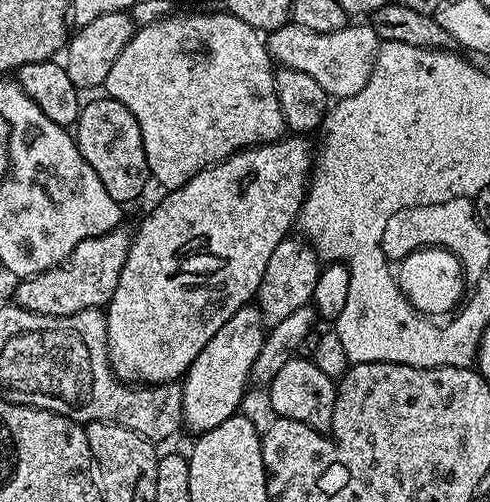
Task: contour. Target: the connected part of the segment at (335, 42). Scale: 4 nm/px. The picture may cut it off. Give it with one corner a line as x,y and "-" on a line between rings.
289,20
284,26
266,34
266,45
273,63
306,72
329,96
339,100
354,96
354,92
362,92
362,88
366,88
366,80
370,80
382,42
368,24
349,24
338,32
314,32

